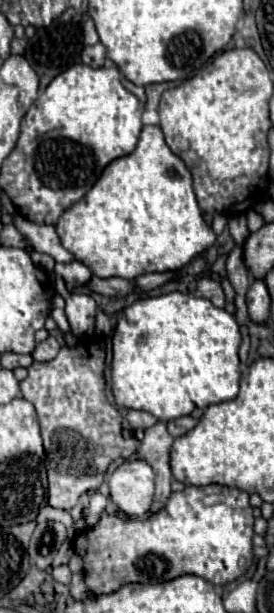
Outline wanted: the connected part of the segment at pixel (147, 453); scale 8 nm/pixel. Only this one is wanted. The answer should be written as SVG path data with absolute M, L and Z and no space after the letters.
M156 423L154 427L144 431L144 439L142 439L142 447L138 449L138 455L142 461L146 461L156 475L156 495L154 495L154 503L150 505L150 513L158 513L168 497L170 497L170 483L172 483L172 473L170 473L170 445L172 445L172 437L166 431L164 423Z

